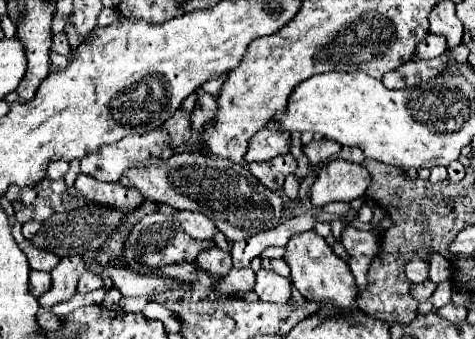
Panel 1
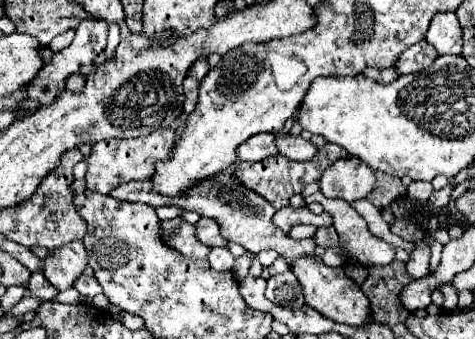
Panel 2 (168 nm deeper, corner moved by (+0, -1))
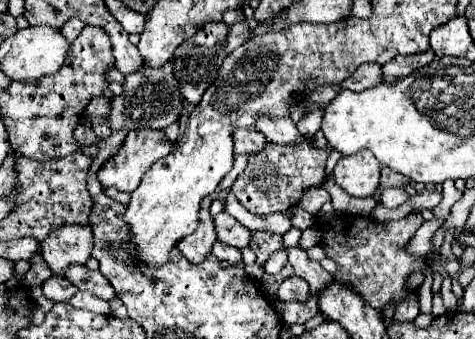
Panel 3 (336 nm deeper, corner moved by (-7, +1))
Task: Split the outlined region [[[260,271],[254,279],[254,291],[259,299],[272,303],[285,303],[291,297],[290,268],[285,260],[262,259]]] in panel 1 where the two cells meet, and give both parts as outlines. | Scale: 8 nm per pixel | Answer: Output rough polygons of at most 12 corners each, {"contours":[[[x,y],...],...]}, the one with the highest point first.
{"contours":[[[262,259],[262,269],[290,278],[285,260]],[[261,268],[254,291],[262,301],[285,303],[288,277]]]}

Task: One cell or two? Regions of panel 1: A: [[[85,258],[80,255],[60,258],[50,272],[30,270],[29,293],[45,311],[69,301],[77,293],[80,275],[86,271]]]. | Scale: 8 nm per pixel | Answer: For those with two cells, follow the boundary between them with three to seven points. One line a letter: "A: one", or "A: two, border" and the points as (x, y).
A: two, border (50, 272), (50, 285), (38, 300)

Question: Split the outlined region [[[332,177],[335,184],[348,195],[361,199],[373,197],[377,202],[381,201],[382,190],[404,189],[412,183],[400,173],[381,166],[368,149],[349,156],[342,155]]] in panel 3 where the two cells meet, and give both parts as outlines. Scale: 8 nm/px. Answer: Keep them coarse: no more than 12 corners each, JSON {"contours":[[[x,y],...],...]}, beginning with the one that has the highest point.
{"contours":[[[371,150],[342,155],[336,185],[355,198],[373,197],[381,165]],[[382,166],[381,182],[373,198],[380,202],[382,190],[404,189],[412,182]]]}

